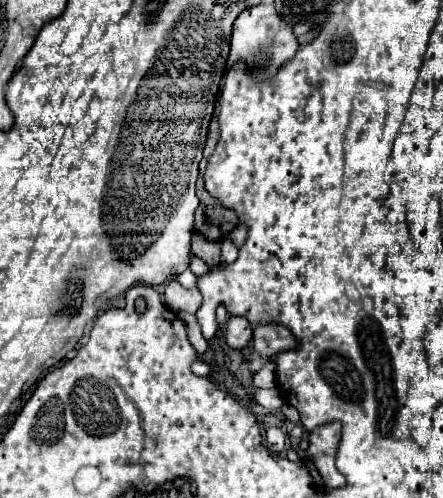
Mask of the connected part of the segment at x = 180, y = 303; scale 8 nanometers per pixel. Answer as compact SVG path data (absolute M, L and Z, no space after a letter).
M175 281L167 283L165 293L163 293L165 307L169 307L175 313L177 313L177 309L183 309L183 311L189 311L189 313L197 313L197 309L201 307L201 301L203 301L203 295L197 289L183 289Z

